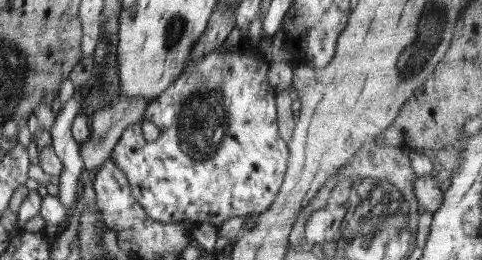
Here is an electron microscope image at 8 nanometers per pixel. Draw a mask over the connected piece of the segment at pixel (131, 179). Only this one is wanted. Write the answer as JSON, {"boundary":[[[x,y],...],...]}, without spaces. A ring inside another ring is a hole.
{"boundary":[[[244,42],[240,51],[246,67],[234,71],[220,51],[226,51],[226,48],[222,45],[198,62],[192,62],[170,89],[156,102],[147,105],[144,119],[160,129],[160,136],[155,141],[144,138],[138,121],[124,130],[111,153],[118,168],[126,174],[132,194],[154,221],[178,224],[191,219],[210,223],[218,229],[230,218],[264,213],[280,191],[289,161],[289,143],[282,139],[278,129],[277,92],[268,77],[270,63],[251,42]],[[224,75],[236,75],[236,79],[222,83]]]}

